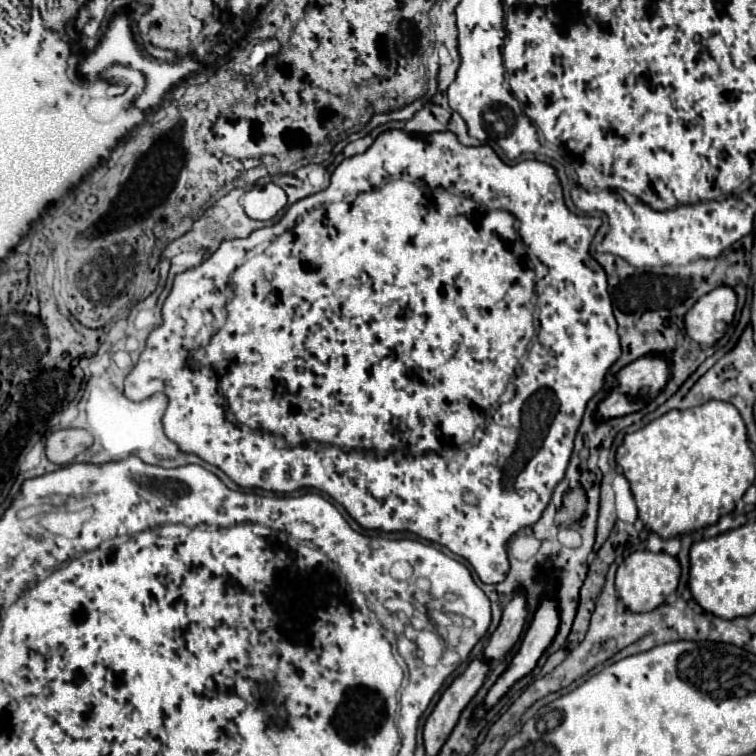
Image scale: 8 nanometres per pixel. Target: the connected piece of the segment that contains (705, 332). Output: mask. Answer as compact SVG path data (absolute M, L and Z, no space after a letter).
M720 286L702 296L686 314L684 326L692 342L714 346L728 330L736 312L736 294L728 286Z

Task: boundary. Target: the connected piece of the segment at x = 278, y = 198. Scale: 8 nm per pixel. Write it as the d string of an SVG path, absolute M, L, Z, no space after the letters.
M276 184L254 186L244 196L244 210L254 220L270 220L286 206L286 192Z

